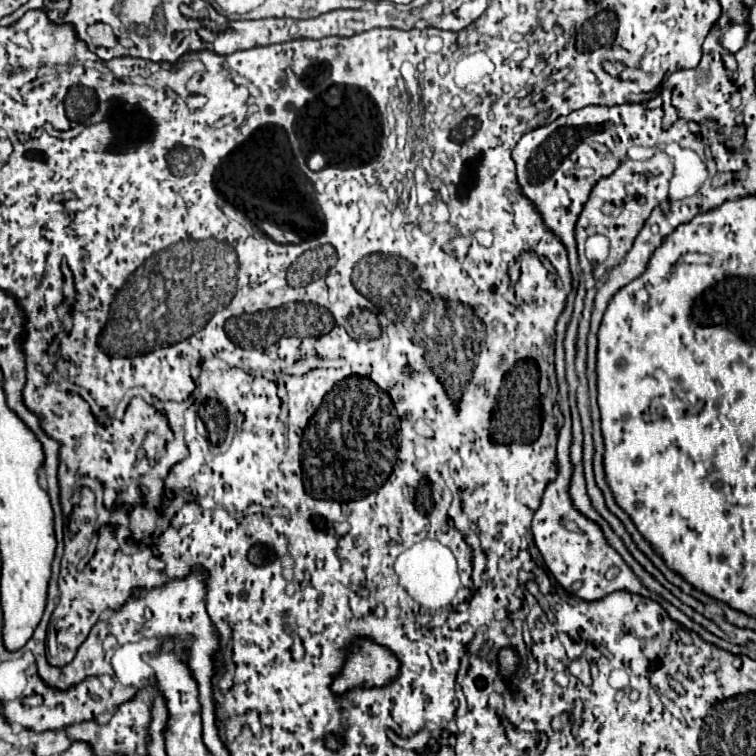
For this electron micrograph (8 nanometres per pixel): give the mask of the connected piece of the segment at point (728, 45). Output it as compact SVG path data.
M732 24L726 32L724 32L724 38L722 38L722 46L728 50L728 52L732 52L732 54L736 54L742 46L744 46L744 42L746 42L746 36L748 36L748 24Z

